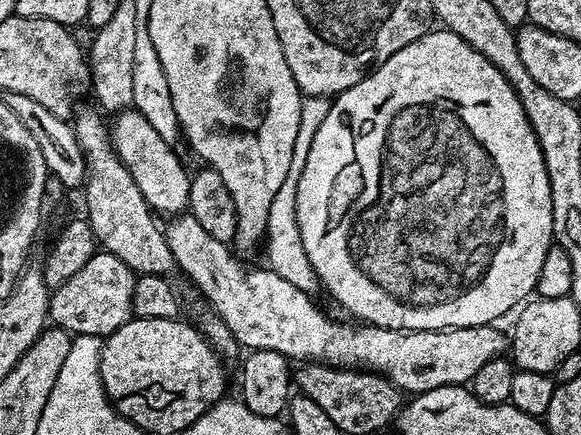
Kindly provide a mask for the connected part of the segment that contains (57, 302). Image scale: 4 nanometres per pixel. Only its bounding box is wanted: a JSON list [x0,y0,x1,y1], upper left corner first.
[48,253,134,336]

